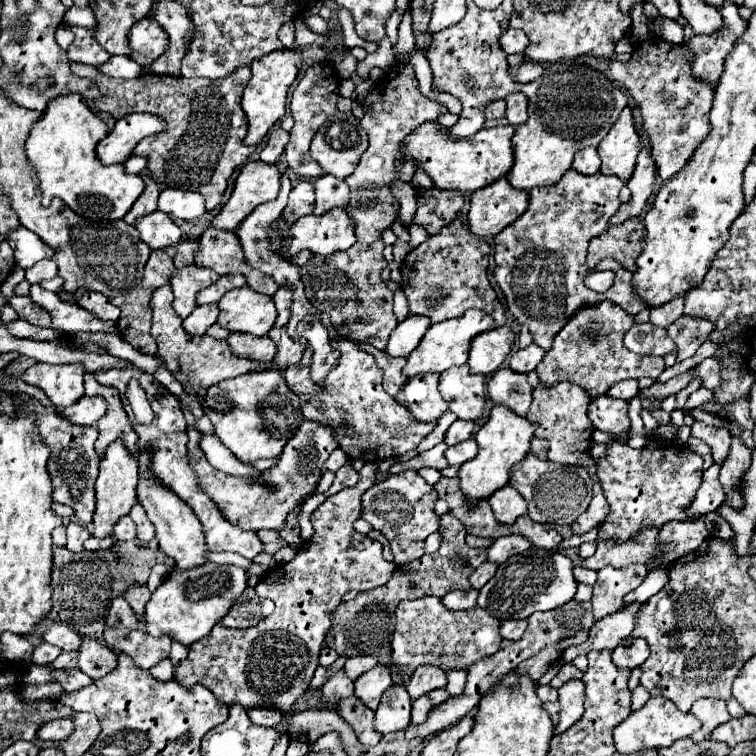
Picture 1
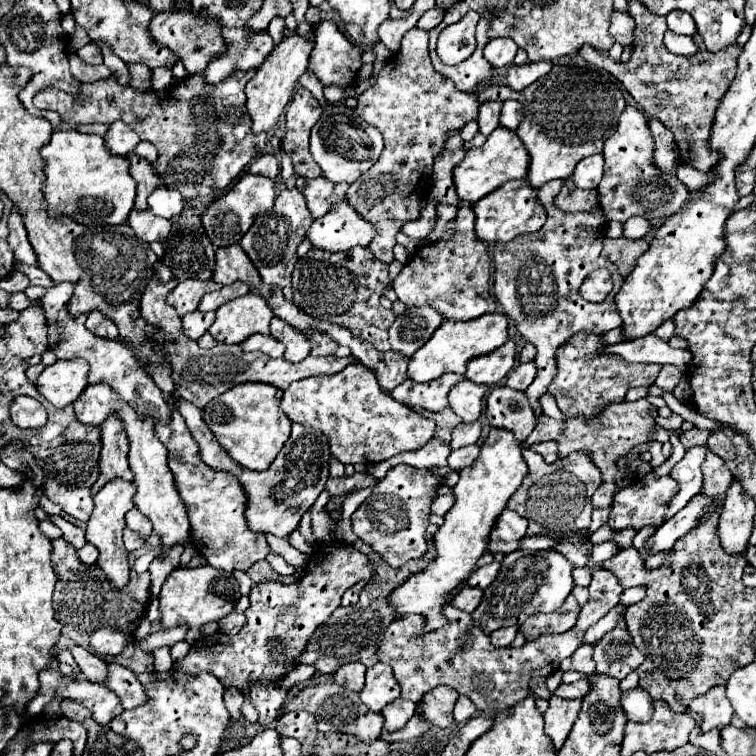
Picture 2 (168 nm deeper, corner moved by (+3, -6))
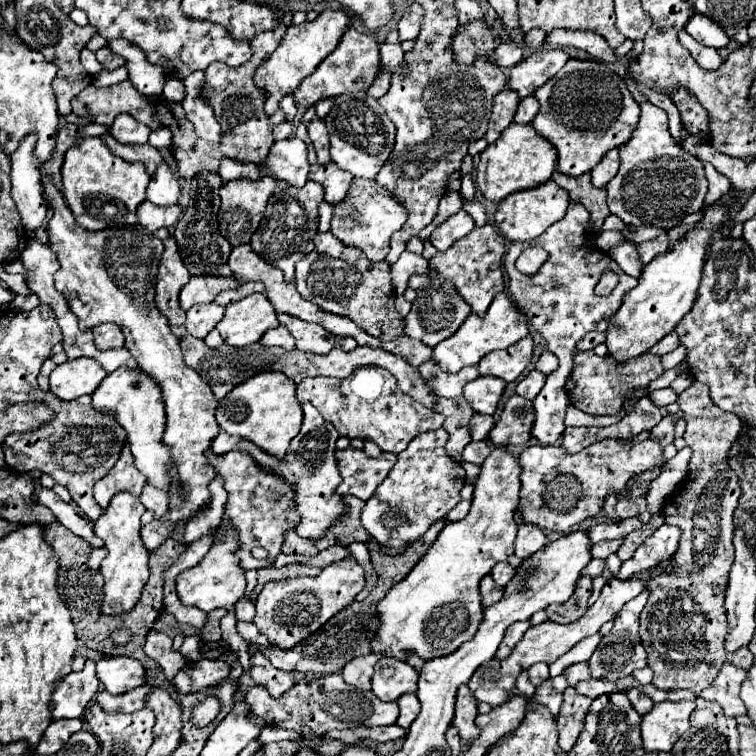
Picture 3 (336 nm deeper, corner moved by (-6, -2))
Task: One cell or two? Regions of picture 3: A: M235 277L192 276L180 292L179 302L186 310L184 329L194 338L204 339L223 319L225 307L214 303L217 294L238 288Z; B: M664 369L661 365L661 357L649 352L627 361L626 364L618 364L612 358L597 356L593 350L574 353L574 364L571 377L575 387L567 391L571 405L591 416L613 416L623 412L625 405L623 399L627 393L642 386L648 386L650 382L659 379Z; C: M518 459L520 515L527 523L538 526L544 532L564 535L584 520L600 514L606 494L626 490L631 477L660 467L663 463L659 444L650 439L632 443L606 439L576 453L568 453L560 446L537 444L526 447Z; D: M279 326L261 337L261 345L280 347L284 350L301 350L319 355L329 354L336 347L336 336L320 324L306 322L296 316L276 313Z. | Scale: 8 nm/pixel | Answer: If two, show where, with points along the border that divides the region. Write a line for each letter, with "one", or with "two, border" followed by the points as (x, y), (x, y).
A: two, border (213, 302), (196, 303), (186, 311)
B: one
C: one
D: two, border (280, 325), (291, 334), (295, 340), (296, 347)

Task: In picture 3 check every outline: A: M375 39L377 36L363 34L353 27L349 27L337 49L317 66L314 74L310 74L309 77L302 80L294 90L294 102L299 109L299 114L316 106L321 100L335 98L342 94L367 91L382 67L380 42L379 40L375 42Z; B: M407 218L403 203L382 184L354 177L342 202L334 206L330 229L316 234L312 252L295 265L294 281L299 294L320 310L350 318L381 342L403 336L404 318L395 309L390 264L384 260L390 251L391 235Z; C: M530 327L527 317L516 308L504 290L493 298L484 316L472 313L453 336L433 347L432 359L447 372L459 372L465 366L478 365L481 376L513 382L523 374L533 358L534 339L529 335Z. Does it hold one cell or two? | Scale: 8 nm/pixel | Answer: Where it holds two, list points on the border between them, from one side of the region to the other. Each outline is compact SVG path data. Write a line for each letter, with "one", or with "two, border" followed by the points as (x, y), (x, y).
A: one
B: two, border (328, 231), (340, 241), (355, 245), (369, 260), (383, 261)
C: two, border (528, 335), (524, 335), (505, 348), (494, 349), (487, 353), (478, 364)

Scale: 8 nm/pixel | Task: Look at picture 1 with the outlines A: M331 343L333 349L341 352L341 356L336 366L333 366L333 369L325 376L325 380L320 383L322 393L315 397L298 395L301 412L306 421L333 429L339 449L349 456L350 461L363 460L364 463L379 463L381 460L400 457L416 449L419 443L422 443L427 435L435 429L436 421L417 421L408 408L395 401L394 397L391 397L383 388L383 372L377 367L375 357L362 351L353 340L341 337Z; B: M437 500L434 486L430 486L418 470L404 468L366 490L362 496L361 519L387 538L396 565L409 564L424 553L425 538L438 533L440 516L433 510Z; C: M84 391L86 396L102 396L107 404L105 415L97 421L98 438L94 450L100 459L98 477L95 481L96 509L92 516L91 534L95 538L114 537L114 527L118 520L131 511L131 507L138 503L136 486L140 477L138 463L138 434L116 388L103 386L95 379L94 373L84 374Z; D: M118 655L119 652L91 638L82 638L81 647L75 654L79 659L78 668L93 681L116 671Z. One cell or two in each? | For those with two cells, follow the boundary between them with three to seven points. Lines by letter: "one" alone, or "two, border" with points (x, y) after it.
A: one
B: one
C: two, border (136, 457), (117, 439), (105, 449), (101, 459)
D: one

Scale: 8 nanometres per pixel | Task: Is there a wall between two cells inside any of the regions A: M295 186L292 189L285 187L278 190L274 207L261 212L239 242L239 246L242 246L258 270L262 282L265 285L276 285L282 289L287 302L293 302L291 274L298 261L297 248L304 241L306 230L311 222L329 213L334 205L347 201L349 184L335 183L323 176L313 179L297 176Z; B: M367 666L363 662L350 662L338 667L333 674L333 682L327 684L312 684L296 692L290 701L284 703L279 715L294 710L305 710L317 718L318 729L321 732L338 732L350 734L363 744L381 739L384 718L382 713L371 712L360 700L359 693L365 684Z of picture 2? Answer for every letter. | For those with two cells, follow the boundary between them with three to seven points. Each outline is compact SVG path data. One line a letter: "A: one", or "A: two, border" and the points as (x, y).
A: two, border (296, 187), (303, 196), (306, 207), (314, 219)
B: two, border (333, 682), (345, 689), (358, 693)

